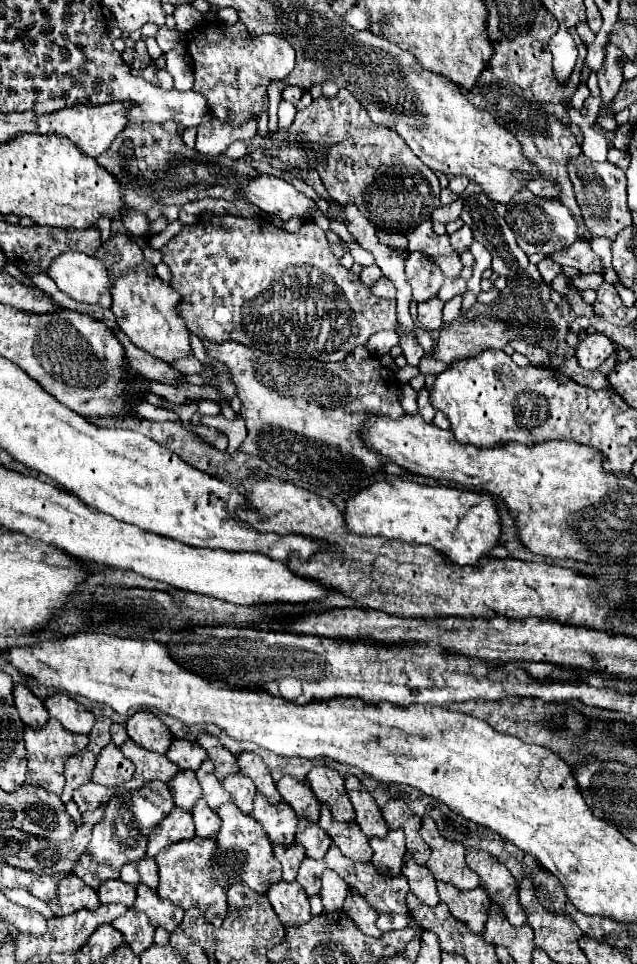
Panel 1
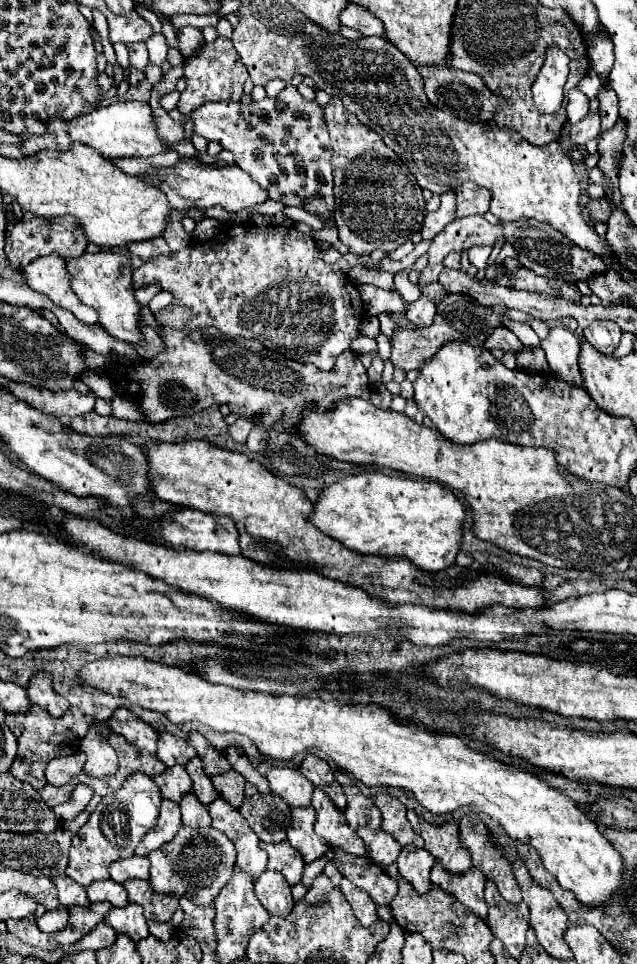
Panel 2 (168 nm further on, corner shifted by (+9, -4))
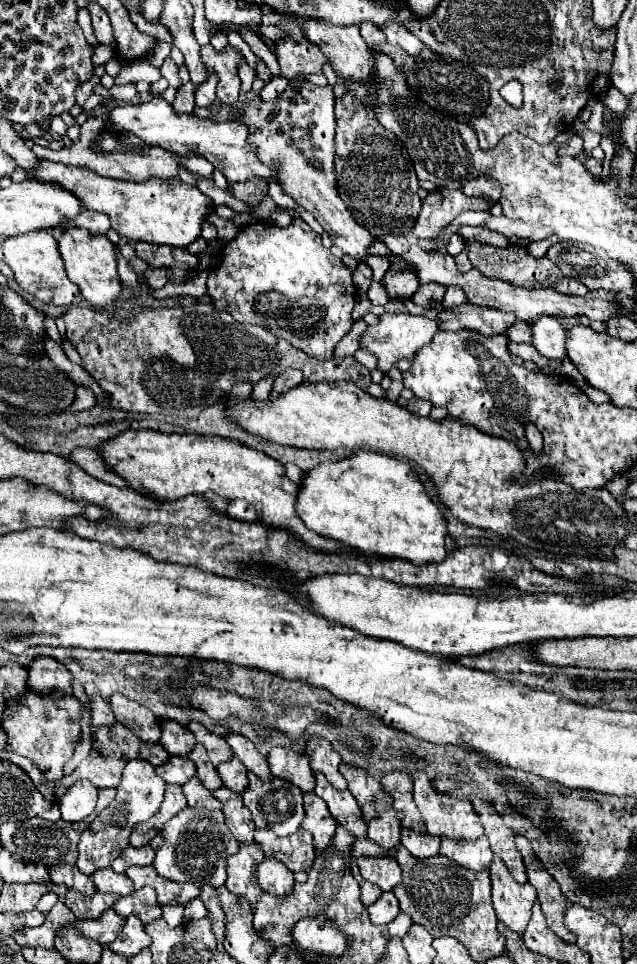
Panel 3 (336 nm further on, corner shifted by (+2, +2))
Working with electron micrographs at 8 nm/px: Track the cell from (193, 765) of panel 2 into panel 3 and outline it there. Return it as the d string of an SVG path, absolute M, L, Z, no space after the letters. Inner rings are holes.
M200 762L200 764L198 764L198 772L196 772L196 776L202 780L204 788L208 788L210 792L214 792L214 790L218 790L218 788L222 786L220 776L218 776L216 768L212 766L212 762Z

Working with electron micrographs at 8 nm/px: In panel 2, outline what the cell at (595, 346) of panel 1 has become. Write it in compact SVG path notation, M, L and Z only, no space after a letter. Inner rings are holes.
M553 326L549 330L549 336L541 340L541 348L545 350L553 376L575 386L583 384L583 376L579 370L581 342L577 336L573 336L567 328Z

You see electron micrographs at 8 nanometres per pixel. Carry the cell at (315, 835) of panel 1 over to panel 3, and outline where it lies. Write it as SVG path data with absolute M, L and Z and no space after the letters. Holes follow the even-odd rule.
M314 792L304 794L304 810L306 816L302 820L302 828L314 836L314 848L324 850L324 846L328 846L328 838L332 838L336 830L336 820L328 812L326 802Z

